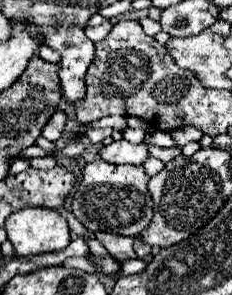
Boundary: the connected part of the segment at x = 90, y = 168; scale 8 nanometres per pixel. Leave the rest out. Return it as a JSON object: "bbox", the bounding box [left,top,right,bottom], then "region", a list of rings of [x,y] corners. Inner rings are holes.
{"bbox":[71,159,153,237],"region":[[[101,159],[91,161],[83,167],[83,177],[75,187],[73,193],[73,201],[71,201],[71,211],[75,213],[75,217],[89,229],[89,231],[107,231],[107,233],[115,233],[115,235],[129,235],[135,237],[139,235],[153,219],[153,199],[149,197],[149,175],[145,173],[143,165],[113,165],[113,163],[105,163]]]}

